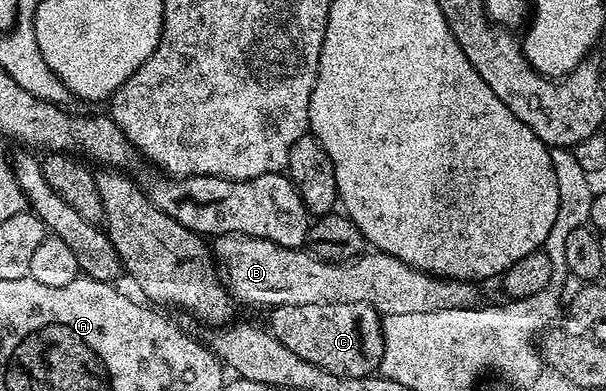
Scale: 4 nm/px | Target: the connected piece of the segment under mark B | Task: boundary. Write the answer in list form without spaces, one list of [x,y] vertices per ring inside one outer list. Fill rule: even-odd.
[[[220,233],[213,241],[213,256],[218,268],[221,270],[222,276],[225,278],[225,284],[232,298],[236,302],[245,301],[253,305],[274,307],[277,305],[304,305],[305,303],[369,303],[369,307],[376,309],[383,317],[388,317],[389,315],[413,315],[413,311],[474,309],[481,301],[481,298],[479,298],[480,286],[474,281],[458,281],[457,279],[449,279],[448,277],[434,277],[431,273],[423,273],[419,269],[409,267],[409,263],[401,263],[401,259],[393,259],[393,255],[385,255],[378,251],[365,251],[360,257],[354,257],[348,261],[323,261],[306,248],[290,249],[289,247],[281,247],[277,243],[269,243],[269,239],[265,239],[264,237],[246,237],[240,233]]]

